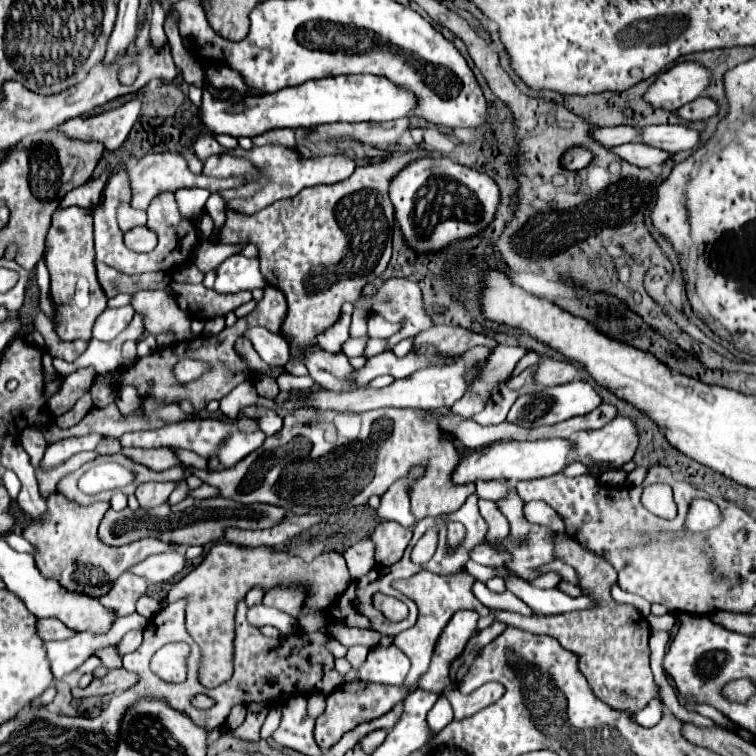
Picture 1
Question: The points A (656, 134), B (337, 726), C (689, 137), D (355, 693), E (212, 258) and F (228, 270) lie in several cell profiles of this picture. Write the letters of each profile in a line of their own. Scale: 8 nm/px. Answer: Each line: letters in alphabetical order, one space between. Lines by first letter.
A C
B D
E
F

